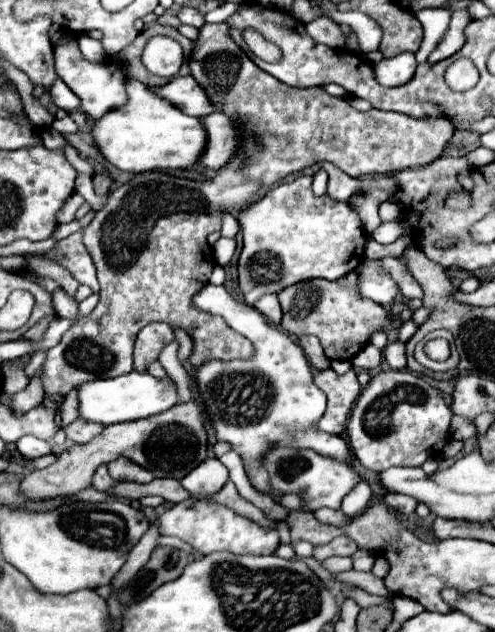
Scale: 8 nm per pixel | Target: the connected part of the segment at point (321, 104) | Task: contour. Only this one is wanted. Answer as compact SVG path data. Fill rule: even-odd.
M225 22L205 24L199 30L195 54L191 56L191 74L207 90L207 94L211 94L211 102L215 102L219 110L237 116L243 126L243 146L235 160L219 170L219 174L211 180L187 182L187 178L175 178L167 174L153 180L153 172L143 172L109 194L107 206L95 214L93 222L85 228L83 234L83 242L93 256L97 278L101 284L101 300L97 308L89 316L80 318L76 300L63 288L60 287L52 294L56 314L74 320L75 323L63 334L61 342L55 348L47 350L41 374L47 394L65 396L73 386L79 386L83 382L129 374L133 370L135 336L149 322L165 322L173 328L183 328L193 340L193 350L189 356L189 362L193 366L201 366L207 360L251 358L255 348L245 336L231 330L223 318L197 310L191 302L193 294L209 284L211 272L217 266L213 250L209 250L207 236L221 228L221 212L237 212L237 208L243 208L251 202L261 186L271 186L287 174L309 168L321 160L333 162L337 168L353 178L367 174L391 174L407 168L425 166L441 156L455 132L453 124L447 120L417 120L399 112L383 110L357 112L349 106L345 98L329 96L323 88L287 86L271 74L263 72L251 62L251 58L247 58L247 54L231 38L229 24Z

